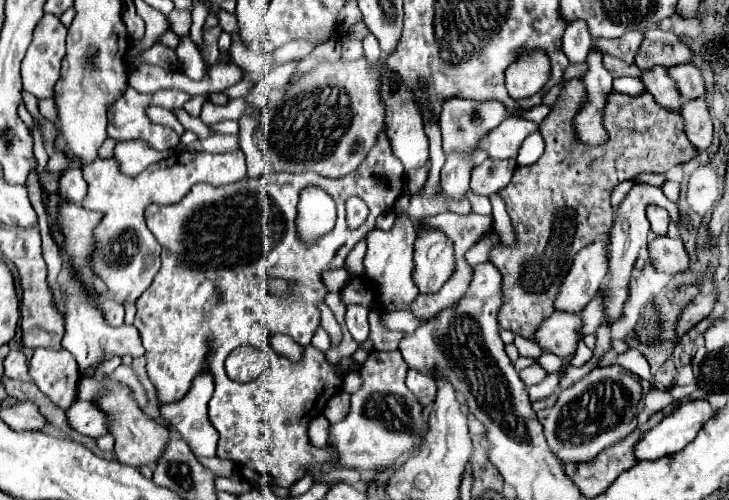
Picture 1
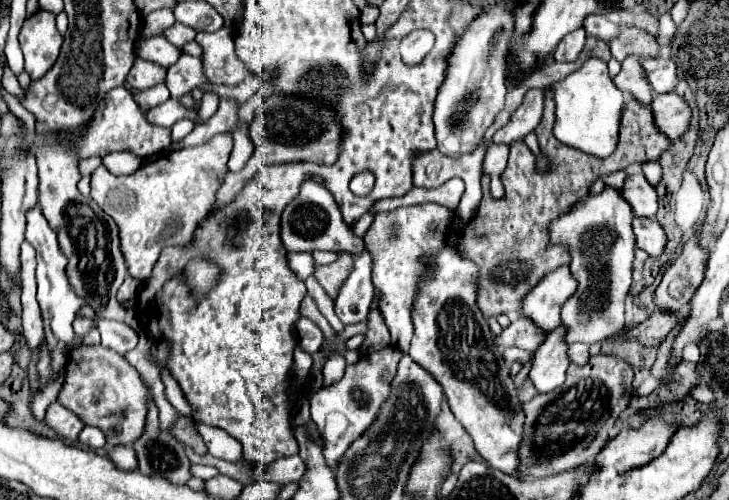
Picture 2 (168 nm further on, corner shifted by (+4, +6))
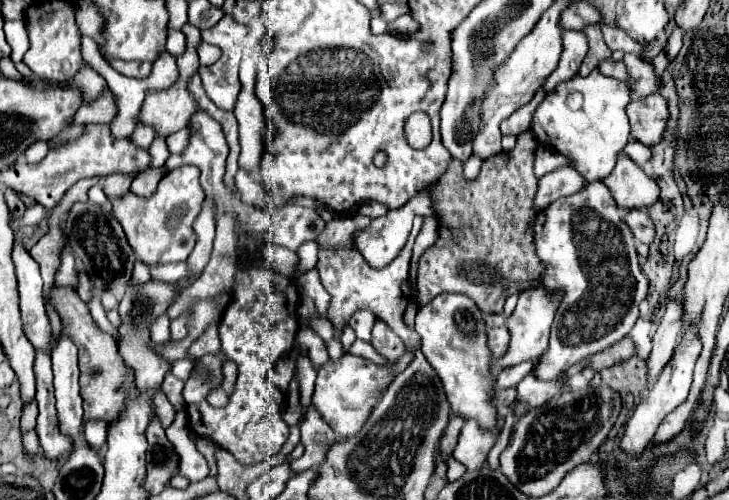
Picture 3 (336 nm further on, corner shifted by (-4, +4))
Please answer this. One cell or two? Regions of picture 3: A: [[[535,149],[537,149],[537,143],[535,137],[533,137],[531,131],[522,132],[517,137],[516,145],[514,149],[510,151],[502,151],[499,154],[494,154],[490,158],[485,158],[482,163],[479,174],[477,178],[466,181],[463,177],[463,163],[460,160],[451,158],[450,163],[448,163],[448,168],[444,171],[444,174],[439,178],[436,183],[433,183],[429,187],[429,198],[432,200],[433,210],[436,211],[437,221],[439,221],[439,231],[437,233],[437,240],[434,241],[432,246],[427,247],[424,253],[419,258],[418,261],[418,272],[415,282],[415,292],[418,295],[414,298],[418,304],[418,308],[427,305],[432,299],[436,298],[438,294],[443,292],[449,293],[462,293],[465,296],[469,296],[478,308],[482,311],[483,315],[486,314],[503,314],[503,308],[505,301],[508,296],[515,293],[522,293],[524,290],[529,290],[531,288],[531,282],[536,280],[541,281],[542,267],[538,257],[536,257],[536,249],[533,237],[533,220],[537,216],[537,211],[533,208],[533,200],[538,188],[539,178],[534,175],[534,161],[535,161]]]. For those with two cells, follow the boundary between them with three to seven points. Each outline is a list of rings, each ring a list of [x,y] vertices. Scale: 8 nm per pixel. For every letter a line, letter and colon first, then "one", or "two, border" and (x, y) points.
A: one

